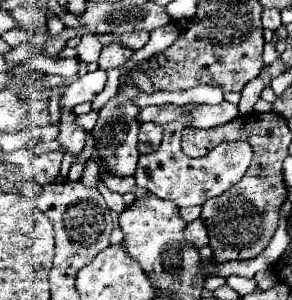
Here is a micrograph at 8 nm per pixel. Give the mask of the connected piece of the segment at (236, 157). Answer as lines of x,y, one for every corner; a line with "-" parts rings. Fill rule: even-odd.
187,119
165,125
165,137
159,149
155,153
139,157
135,181
139,187
155,193
161,199
173,201
177,207
193,207
193,205
203,205
207,199
217,197
225,193
231,185
235,185
247,171
253,151
251,145
247,145
245,141
223,142
205,157
199,159
187,157
179,145
183,127
189,127

